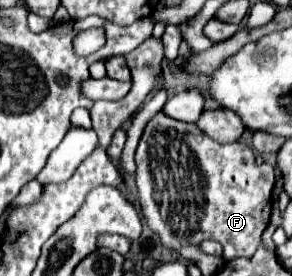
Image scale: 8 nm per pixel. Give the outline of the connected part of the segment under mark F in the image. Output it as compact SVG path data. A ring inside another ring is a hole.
M159 112L155 118L149 120L149 124L145 126L145 132L139 140L139 146L137 146L137 154L135 154L135 164L137 164L137 204L141 206L141 212L149 224L149 228L161 238L161 244L169 250L169 252L177 252L181 250L183 246L199 246L203 240L217 240L221 246L223 246L223 258L225 260L233 260L233 258L249 258L251 254L255 254L255 250L259 248L261 244L261 234L263 230L267 228L269 224L269 218L271 218L271 200L269 196L273 194L273 186L275 186L275 168L271 164L261 164L257 166L255 164L255 154L249 146L241 144L241 142L233 142L233 144L219 144L215 140L211 140L207 134L203 134L197 124L185 124L185 122L179 122L179 120L173 120L173 118L167 118L163 112Z

